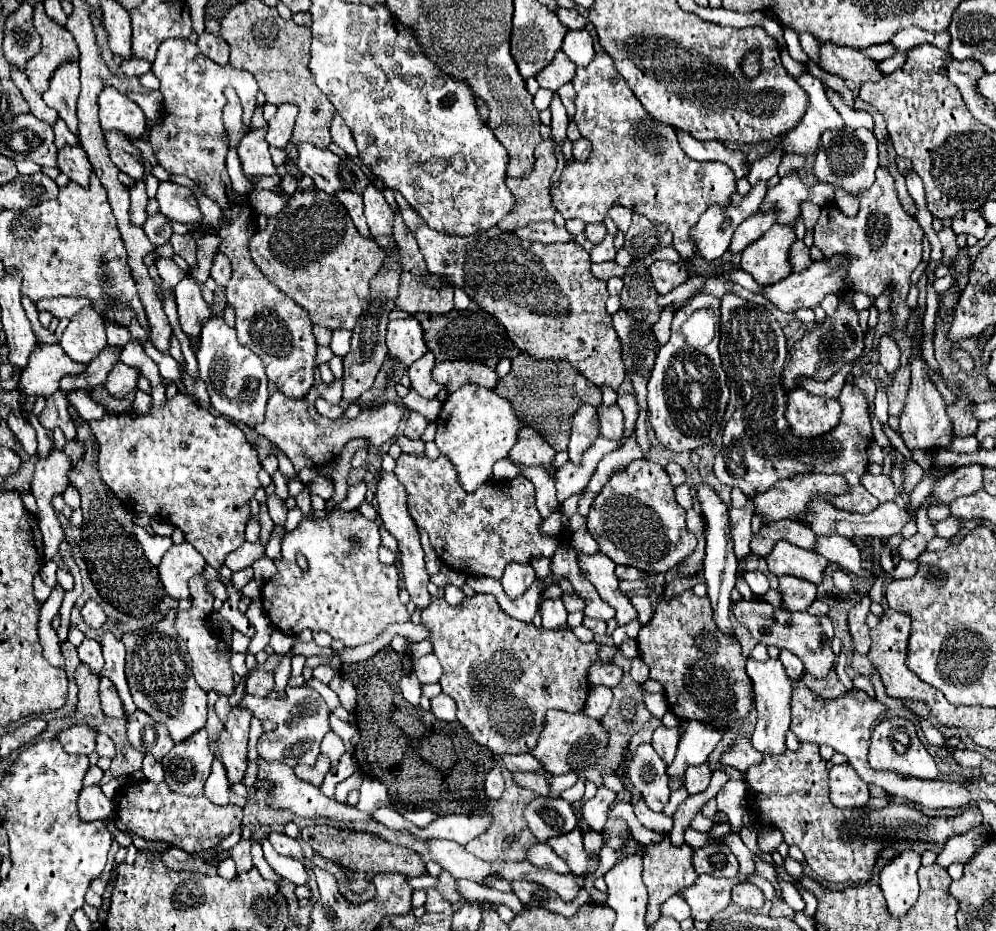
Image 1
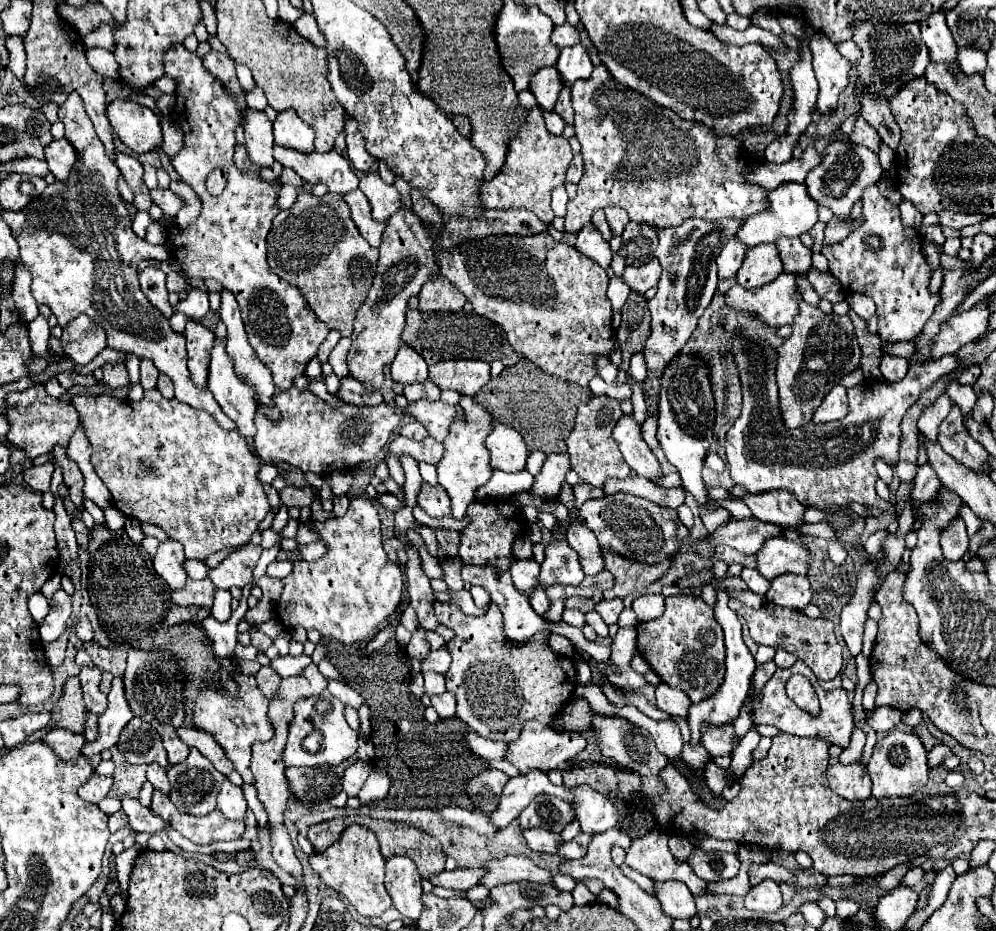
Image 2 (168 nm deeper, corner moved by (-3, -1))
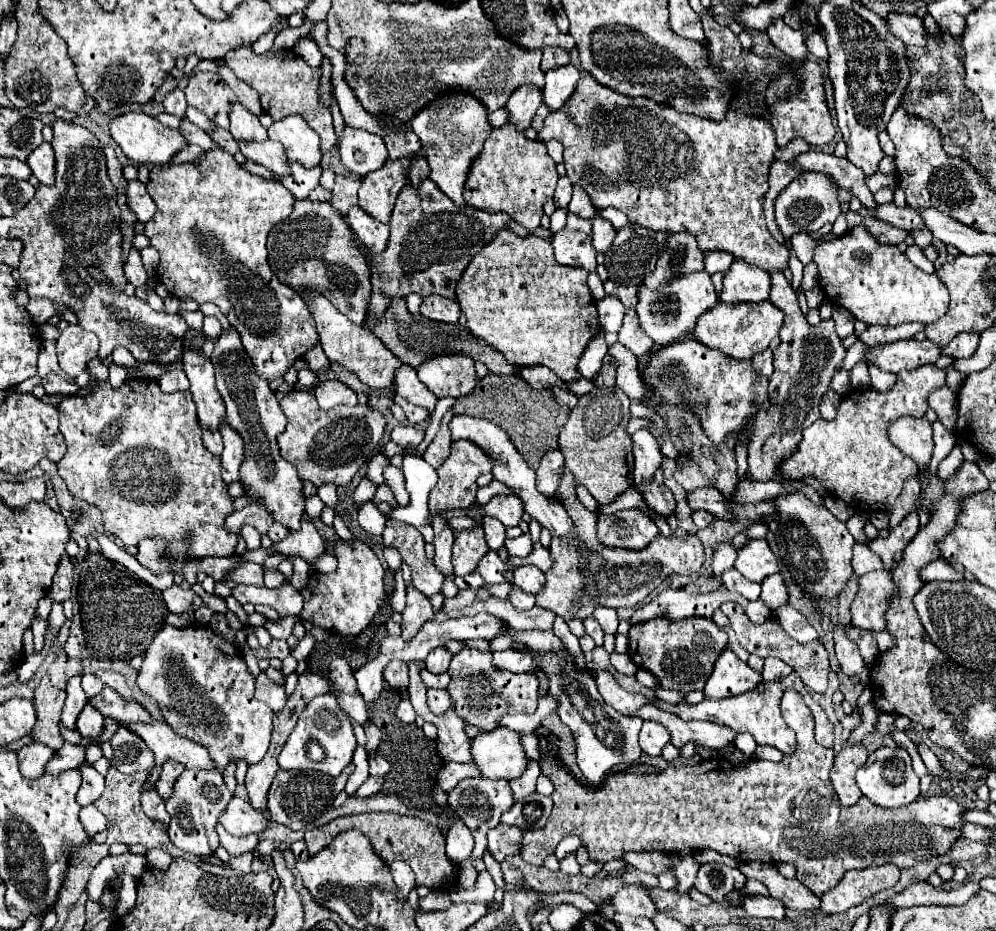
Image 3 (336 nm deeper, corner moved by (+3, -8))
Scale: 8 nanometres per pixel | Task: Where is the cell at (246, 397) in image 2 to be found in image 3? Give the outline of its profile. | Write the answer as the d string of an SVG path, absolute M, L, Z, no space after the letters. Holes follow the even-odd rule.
M222 424L222 440L224 440L224 450L222 450L222 480L226 484L230 482L238 482L240 474L240 464L242 464L242 438L238 438L238 434L234 434L234 430L228 428L228 424Z

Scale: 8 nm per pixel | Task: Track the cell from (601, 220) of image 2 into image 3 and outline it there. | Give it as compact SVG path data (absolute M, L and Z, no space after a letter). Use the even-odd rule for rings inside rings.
M574 186L572 202L570 202L570 206L568 206L568 212L578 214L578 216L582 216L582 218L594 218L594 216L596 216L596 208L592 206L588 194L586 194L580 186Z

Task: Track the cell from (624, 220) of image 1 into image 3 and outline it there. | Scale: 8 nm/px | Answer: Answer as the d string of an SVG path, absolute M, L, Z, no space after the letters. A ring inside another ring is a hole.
M598 216L592 220L592 224L594 224L594 228L592 228L592 232L594 232L592 244L594 244L596 252L606 252L610 248L610 244L612 244L614 236L616 236L616 230L614 230L614 226L610 222L606 222L606 220L598 218Z

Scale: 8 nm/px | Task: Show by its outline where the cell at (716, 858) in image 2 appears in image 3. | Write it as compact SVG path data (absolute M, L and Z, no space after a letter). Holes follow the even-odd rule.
M704 864L696 876L696 890L710 896L712 902L720 906L728 906L728 894L734 890L742 890L746 884L746 876L738 868L728 868L726 864Z

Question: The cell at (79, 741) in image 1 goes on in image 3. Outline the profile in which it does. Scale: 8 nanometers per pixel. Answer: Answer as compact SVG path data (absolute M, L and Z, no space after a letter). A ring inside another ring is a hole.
M28 744L20 748L16 754L22 778L38 778L44 774L44 764L50 760L50 754L54 752L42 744Z

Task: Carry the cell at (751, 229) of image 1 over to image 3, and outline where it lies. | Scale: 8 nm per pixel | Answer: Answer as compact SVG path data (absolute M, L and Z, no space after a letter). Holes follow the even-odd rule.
M702 270L702 272L684 274L680 278L672 278L658 290L650 290L648 286L640 284L636 314L640 320L642 332L646 336L650 336L654 344L668 346L672 342L684 340L690 334L690 330L694 328L694 322L698 320L698 316L702 316L704 312L714 308L716 302L718 302L718 296L716 296L712 278Z

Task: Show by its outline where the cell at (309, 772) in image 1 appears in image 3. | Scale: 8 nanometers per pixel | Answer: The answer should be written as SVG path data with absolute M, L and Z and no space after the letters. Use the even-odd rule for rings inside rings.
M350 766L338 778L330 778L328 774L322 774L322 772L316 772L316 770L278 770L278 774L272 780L270 792L268 792L266 810L270 812L274 822L284 824L290 830L302 830L312 820L316 820L320 814L324 814L326 810L332 808L336 794L344 790L346 778L352 770L354 770L354 766Z

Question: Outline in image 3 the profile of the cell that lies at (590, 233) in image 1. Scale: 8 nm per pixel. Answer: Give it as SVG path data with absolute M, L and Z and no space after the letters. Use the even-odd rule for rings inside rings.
M568 212L568 224L550 240L556 262L594 272L598 264L596 264L596 250L590 238L592 238L592 220Z

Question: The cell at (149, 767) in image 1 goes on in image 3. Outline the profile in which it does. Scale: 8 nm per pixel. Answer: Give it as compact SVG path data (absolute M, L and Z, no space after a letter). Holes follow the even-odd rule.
M152 788L152 790L144 790L142 796L140 796L140 802L142 802L144 814L146 814L150 820L158 820L158 822L162 822L164 826L168 826L170 814L166 812L162 798L158 798L158 794L154 794L154 788Z

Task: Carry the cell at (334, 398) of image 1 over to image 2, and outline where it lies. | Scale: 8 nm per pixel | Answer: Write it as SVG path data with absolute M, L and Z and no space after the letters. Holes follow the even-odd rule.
M342 377L342 379L340 379L338 397L340 397L344 403L358 405L358 407L362 407L362 405L380 405L380 403L384 403L382 395L380 395L376 389L364 387L362 383L356 383L356 381L350 379L350 377Z

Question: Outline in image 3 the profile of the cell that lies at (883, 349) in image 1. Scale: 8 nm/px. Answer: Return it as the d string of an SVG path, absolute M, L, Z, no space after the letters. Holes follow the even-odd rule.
M868 366L868 372L870 372L870 378L872 378L872 388L878 390L878 392L888 392L896 382L896 374L882 372L876 366Z

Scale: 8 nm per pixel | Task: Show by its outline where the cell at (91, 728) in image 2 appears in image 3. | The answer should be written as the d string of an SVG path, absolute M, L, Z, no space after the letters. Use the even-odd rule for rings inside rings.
M76 674L66 684L66 704L64 704L62 716L60 716L60 720L66 728L74 730L74 722L76 722L78 714L82 712L82 708L86 706L86 702L88 702L88 696L84 694L84 690L80 686L80 674Z

